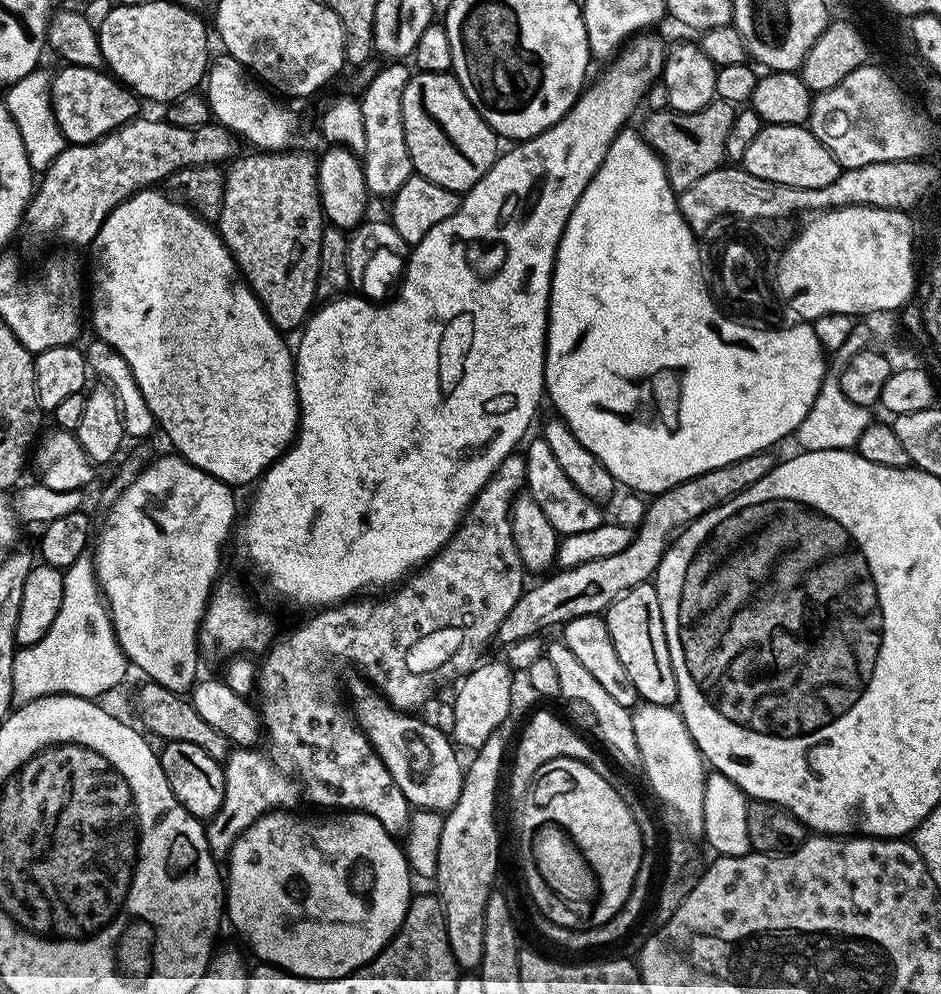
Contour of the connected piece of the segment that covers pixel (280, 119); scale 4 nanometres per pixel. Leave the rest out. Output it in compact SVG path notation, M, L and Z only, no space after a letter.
M219 55L211 57L206 73L207 111L216 115L213 116L215 123L228 129L243 143L245 140L246 143L253 144L253 149L265 152L285 151L291 145L288 143L291 142L292 131L296 128L296 120L292 117L291 110L286 105L279 104L275 100L277 97L263 83L257 82L252 73L233 56Z

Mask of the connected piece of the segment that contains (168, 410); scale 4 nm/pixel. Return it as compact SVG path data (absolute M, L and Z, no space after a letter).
M149 186L143 190L138 190L128 200L124 200L118 205L111 214L102 222L102 226L98 230L96 239L90 245L92 251L92 284L90 280L90 324L92 320L92 328L97 332L99 339L105 344L109 344L118 354L122 354L122 358L126 358L126 366L130 366L130 374L134 376L134 382L138 382L138 390L142 390L142 398L146 398L146 406L150 410L150 414L156 419L159 431L164 431L168 435L168 440L173 444L175 451L183 456L185 460L189 460L194 466L198 466L198 470L202 470L206 474L210 474L214 478L218 478L224 484L229 486L237 486L236 484L248 484L259 481L260 477L268 471L271 464L276 463L289 448L292 447L296 439L296 429L300 423L300 404L296 401L296 370L294 367L294 352L291 347L284 345L285 337L280 329L272 325L272 319L264 313L264 308L260 305L260 299L252 292L252 285L248 284L243 276L240 275L239 268L236 267L236 260L232 256L232 251L224 244L224 240L219 231L203 216L196 215L187 204L173 198L171 195L165 194L163 191L157 190L155 187Z

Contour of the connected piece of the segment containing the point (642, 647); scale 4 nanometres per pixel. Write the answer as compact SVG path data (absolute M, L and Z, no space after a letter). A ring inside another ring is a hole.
M655 583L639 584L619 596L608 608L606 619L614 650L618 650L618 659L622 666L626 666L630 682L634 682L637 697L646 704L675 705L678 682L670 662L670 646L666 646L666 630L662 626L662 610Z

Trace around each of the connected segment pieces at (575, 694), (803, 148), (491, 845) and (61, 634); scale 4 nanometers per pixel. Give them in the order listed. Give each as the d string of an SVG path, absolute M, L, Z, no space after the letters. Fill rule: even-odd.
M563 642L549 643L546 648L546 654L550 658L550 662L554 662L556 673L558 673L560 696L563 699L573 700L576 704L585 704L588 707L589 714L596 719L596 728L600 731L601 742L604 743L605 749L603 748L603 751L617 765L639 765L640 751L638 750L638 742L634 738L632 712L629 709L618 706L618 702L614 702L614 698L610 698L610 693L586 671L586 666L582 666L582 662L578 662L578 658L574 658L574 654L570 654L570 650Z
M764 124L758 136L747 147L742 167L750 174L754 174L754 178L766 178L770 182L778 182L782 186L794 186L795 188L830 186L830 182L837 180L842 171L834 154L830 154L830 150L826 150L826 146L822 146L822 142L814 138L814 134L807 126L798 124Z
M503 731L490 734L481 748L475 749L472 761L467 761L462 782L462 794L451 812L444 816L444 825L438 844L438 866L434 883L437 884L438 895L444 905L446 914L446 934L450 938L450 950L454 954L457 965L464 970L479 969L482 962L482 930L484 929L484 915L486 902L494 891L492 883L496 880L496 867L500 864L500 832L496 829L496 795L502 792L502 776L500 771L505 771L506 756L504 751L509 751L510 740L504 737Z
M88 554L80 556L78 562L74 562L69 568L63 569L63 574L62 606L58 606L58 614L54 618L50 630L46 630L46 634L42 634L42 638L38 638L38 642L23 645L13 658L13 705L19 706L22 704L29 704L43 696L82 696L85 698L100 698L103 692L108 692L111 688L118 687L119 684L123 682L124 675L130 672L129 662L124 657L124 651L120 649L120 643L116 641L116 635L112 629L112 619L108 617L108 605L104 602L104 594L100 590L100 583L96 580L96 565L93 557Z

